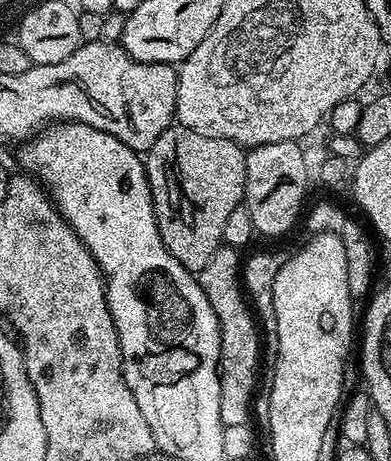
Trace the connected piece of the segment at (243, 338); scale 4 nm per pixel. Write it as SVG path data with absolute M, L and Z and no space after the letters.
M221 244L210 264L198 271L198 277L220 325L220 388L226 388L226 398L234 400L234 394L238 394L234 390L244 386L244 380L246 388L254 388L256 361L260 358L262 347L262 334L242 285L241 251L237 247Z

